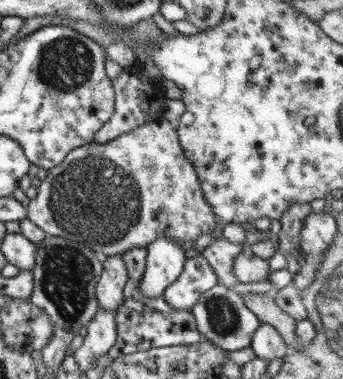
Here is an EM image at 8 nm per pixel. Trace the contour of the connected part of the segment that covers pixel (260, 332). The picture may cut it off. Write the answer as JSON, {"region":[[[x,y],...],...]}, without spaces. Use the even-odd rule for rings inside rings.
{"region":[[[262,322],[253,332],[250,349],[257,358],[267,363],[273,359],[283,358],[288,353],[279,332],[271,325]]]}

